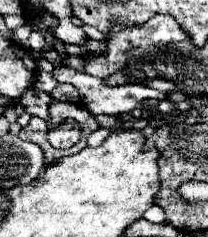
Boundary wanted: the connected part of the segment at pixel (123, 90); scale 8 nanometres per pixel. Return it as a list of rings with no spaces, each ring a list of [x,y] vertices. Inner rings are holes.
[[[56,68],[56,80],[68,82],[78,88],[80,98],[84,104],[88,104],[88,110],[92,114],[122,114],[132,112],[142,100],[146,98],[166,98],[164,92],[152,90],[142,84],[126,84],[110,88],[104,84],[102,78],[94,78],[84,72],[76,72],[72,68]]]

